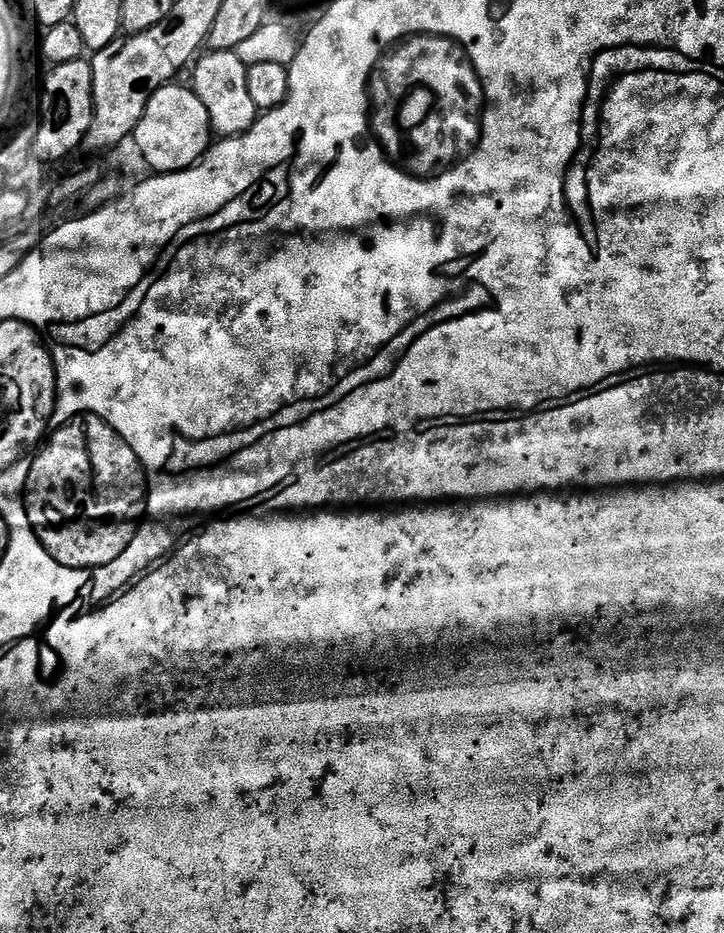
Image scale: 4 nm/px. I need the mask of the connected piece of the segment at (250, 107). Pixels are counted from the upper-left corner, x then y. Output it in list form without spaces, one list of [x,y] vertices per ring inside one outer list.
[[[205,51],[195,61],[191,72],[190,87],[198,94],[198,98],[202,98],[202,106],[206,106],[206,114],[210,114],[212,131],[217,137],[240,136],[255,126],[258,113],[246,87],[248,65],[242,62],[242,58],[236,56],[235,51]]]

